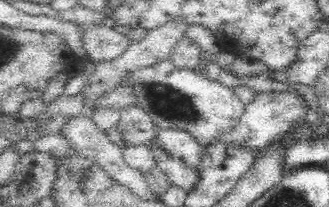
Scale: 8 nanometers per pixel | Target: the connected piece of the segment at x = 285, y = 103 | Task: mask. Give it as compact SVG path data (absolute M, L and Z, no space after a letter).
M269 91L268 93L258 93L253 102L245 104L243 114L239 116L239 120L231 126L219 132L219 136L215 136L203 146L203 154L209 154L211 146L217 143L227 147L243 147L247 151L263 152L266 147L274 140L275 136L289 131L291 122L295 120L308 121L307 109L303 98L295 91Z

